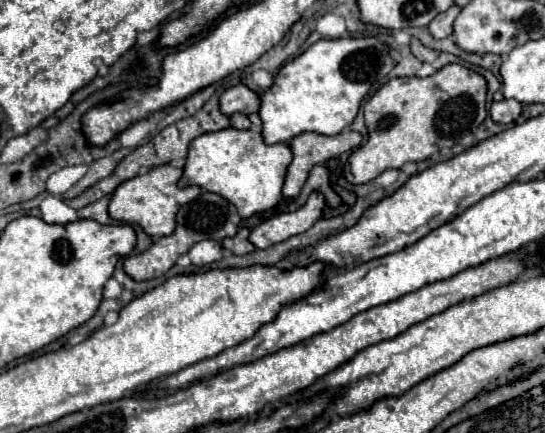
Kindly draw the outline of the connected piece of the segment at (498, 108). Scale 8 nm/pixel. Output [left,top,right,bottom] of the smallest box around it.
[489,99,523,123]

